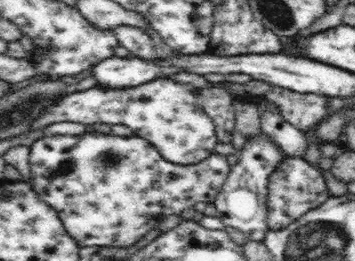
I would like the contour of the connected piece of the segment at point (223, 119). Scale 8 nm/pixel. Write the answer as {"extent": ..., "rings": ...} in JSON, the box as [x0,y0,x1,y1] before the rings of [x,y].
{"extent":[196,83,236,143],"rings":[[[221,83],[216,87],[197,89],[196,93],[201,107],[215,124],[218,142],[231,143],[232,131],[236,129],[235,96]]]}

